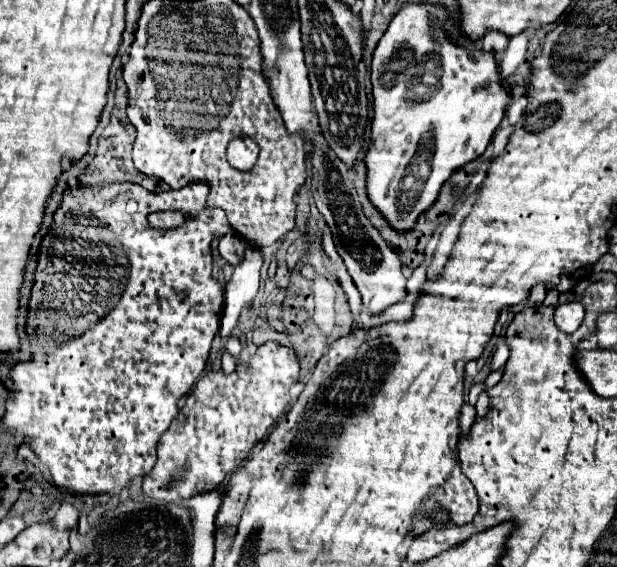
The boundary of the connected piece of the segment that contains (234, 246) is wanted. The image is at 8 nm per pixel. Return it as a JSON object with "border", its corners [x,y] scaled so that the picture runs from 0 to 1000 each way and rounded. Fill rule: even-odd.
{"border":[[[371,409],[365,413],[358,423],[355,423],[355,448],[371,462],[371,466],[384,466],[394,451],[394,441],[400,437],[400,423],[394,423],[391,416],[381,416],[381,409]]]}

